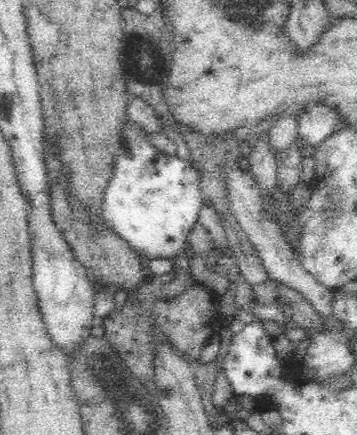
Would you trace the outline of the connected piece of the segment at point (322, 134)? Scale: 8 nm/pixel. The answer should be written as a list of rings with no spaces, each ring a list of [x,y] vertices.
[[[313,106],[307,112],[300,114],[297,122],[298,139],[296,146],[320,147],[337,128],[337,114],[327,106]]]

